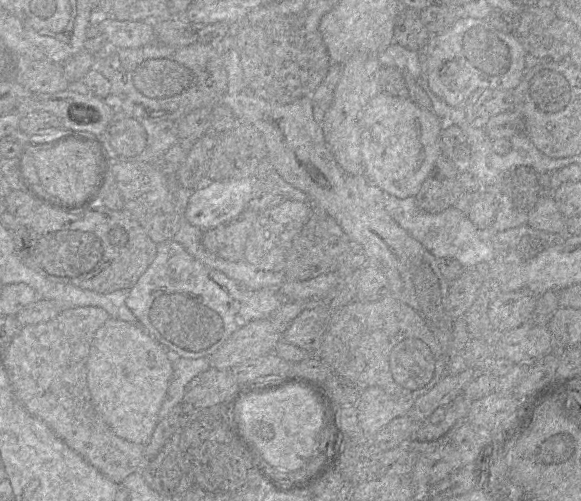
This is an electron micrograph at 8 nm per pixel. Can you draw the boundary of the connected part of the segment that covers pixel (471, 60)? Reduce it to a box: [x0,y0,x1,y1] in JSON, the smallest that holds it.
[425,16,527,107]

